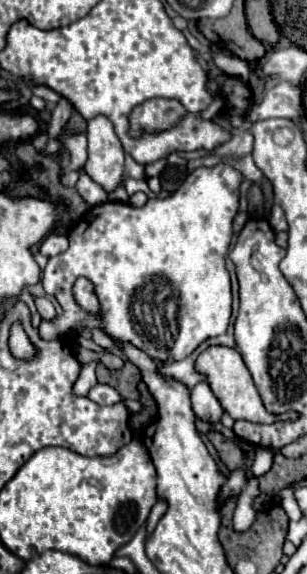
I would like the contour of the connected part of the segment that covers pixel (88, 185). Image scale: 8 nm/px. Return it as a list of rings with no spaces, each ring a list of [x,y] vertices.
[[[79,169],[79,181],[77,181],[75,187],[77,187],[79,195],[81,195],[89,205],[101,205],[101,203],[107,201],[105,189],[103,189],[99,183],[95,183],[95,181],[85,173],[85,169]]]

